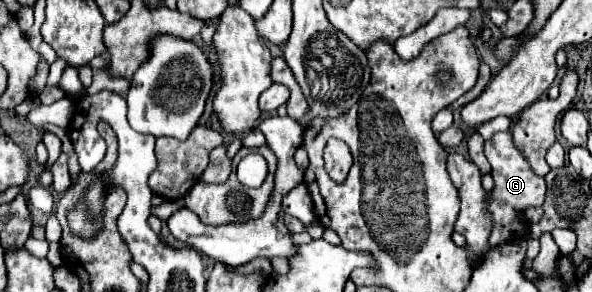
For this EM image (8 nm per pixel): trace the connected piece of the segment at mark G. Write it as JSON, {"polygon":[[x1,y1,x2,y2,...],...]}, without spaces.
{"polygon":[[498,132,492,136,492,140,486,140,484,154,492,166,492,178,494,178,494,188,488,192,488,204,486,204,486,212,490,214,490,218,494,222,494,228,488,238,488,250,494,250,494,248,514,240,514,222,520,222,520,226,526,228,524,212,526,212,526,208,544,204,546,182,544,182,544,178,540,178,532,172,530,164,514,148,510,132]]}

